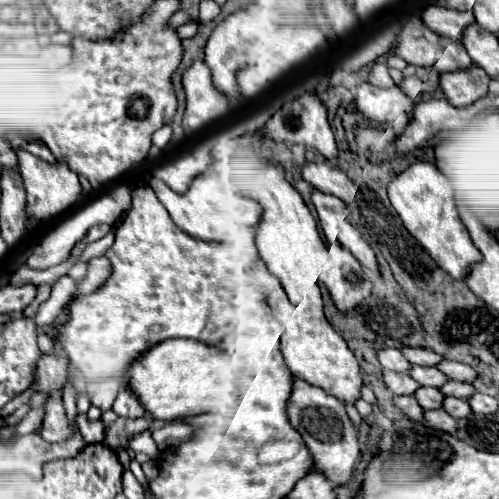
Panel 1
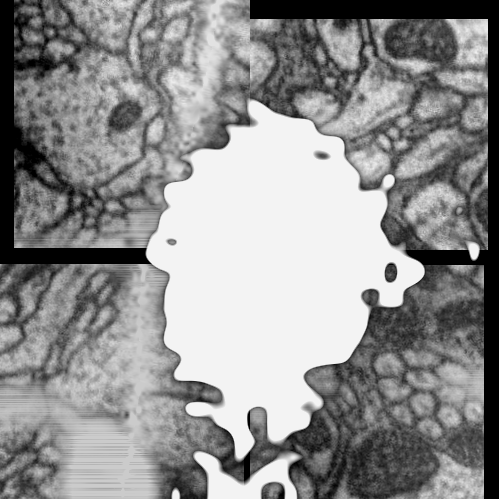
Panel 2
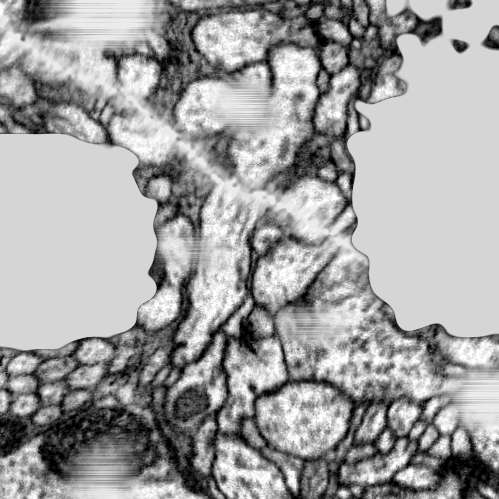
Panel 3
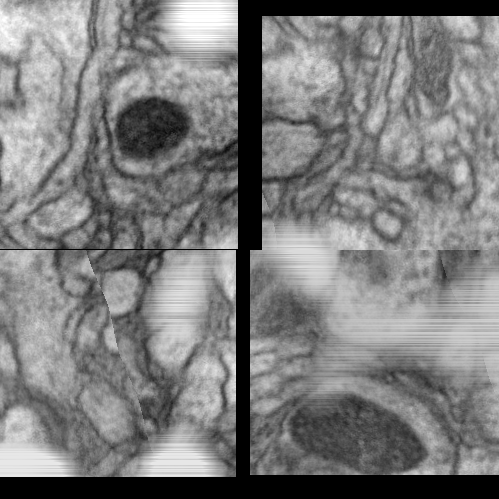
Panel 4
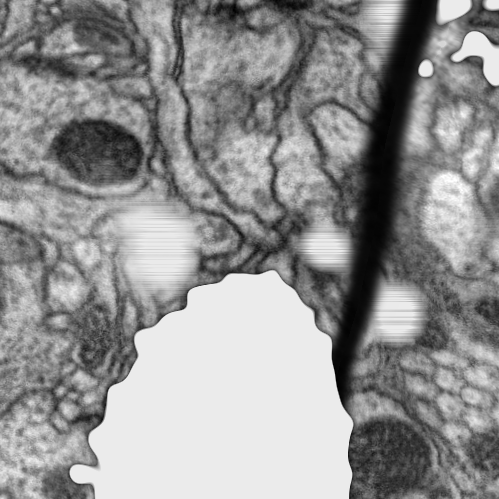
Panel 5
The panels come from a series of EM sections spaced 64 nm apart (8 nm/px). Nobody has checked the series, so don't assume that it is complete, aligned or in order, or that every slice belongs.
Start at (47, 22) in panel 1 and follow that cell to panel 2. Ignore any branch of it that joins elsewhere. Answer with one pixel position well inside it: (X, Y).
(54, 17)

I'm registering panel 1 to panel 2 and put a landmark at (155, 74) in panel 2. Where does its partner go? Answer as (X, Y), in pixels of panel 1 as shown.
(167, 71)

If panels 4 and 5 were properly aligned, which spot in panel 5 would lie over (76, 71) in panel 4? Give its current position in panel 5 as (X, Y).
(191, 98)

